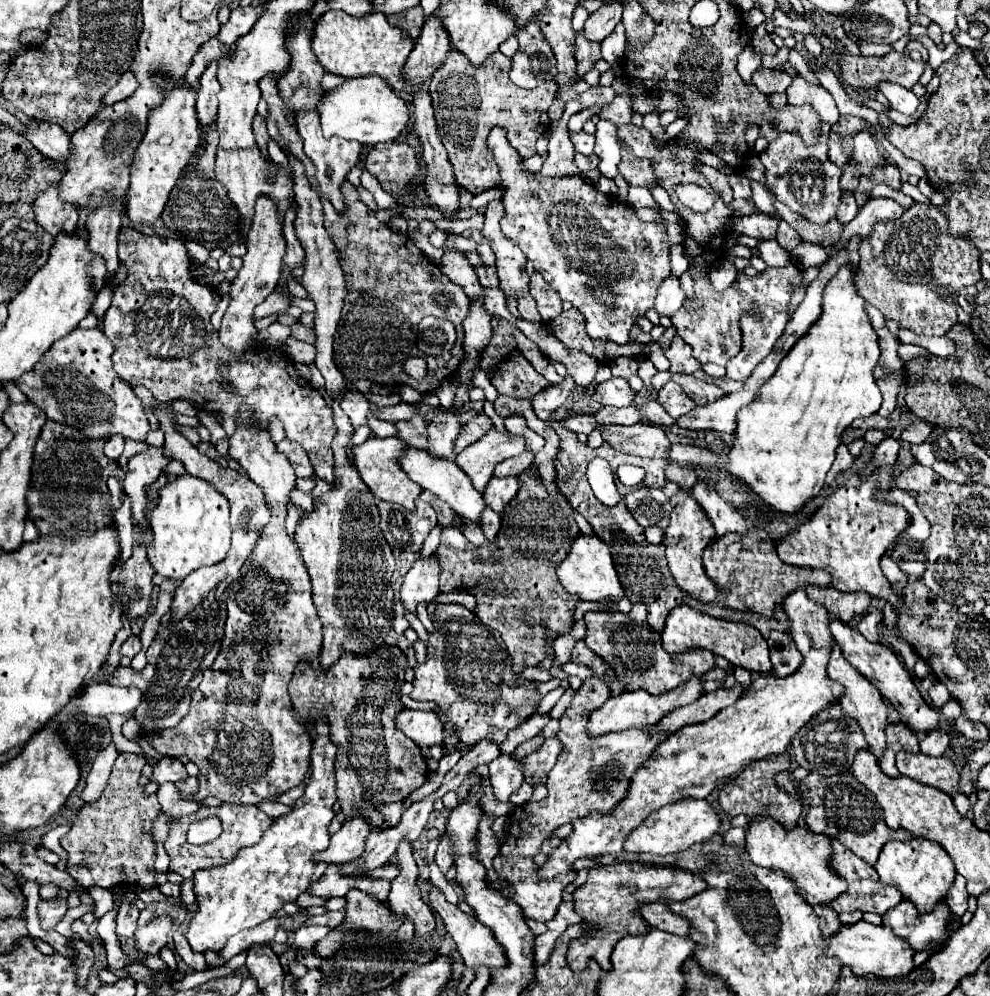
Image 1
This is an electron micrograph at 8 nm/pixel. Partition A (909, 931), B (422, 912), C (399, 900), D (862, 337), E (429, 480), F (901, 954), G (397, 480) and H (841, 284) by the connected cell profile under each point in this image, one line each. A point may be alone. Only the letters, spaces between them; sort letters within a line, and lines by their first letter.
A
B C
D H
E
F
G

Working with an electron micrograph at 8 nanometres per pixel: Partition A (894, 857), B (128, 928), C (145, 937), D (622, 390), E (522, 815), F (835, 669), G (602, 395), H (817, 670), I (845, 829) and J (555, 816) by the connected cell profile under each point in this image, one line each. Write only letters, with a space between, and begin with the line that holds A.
A
B
C
D G
E J
F
H
I

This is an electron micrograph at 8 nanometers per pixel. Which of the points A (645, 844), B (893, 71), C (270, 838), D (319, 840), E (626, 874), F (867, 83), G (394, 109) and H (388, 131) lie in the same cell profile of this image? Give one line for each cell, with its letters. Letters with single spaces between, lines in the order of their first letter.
A
B F
C D
E
G H

